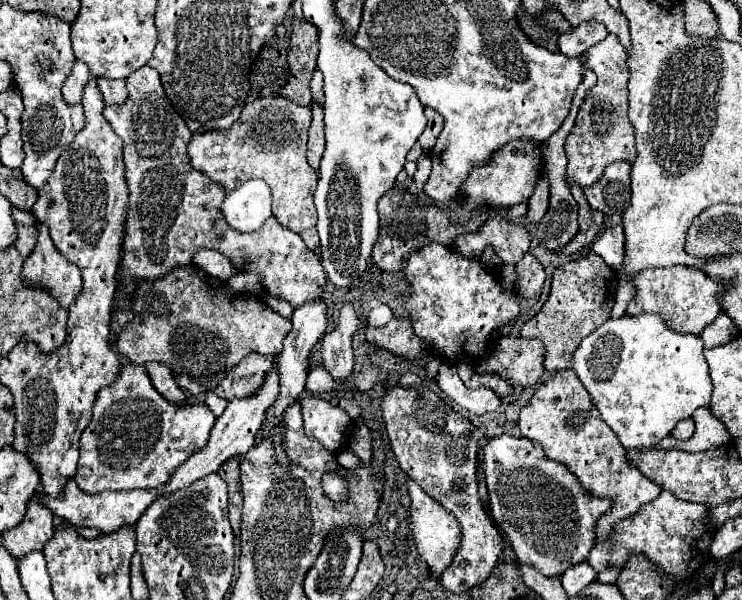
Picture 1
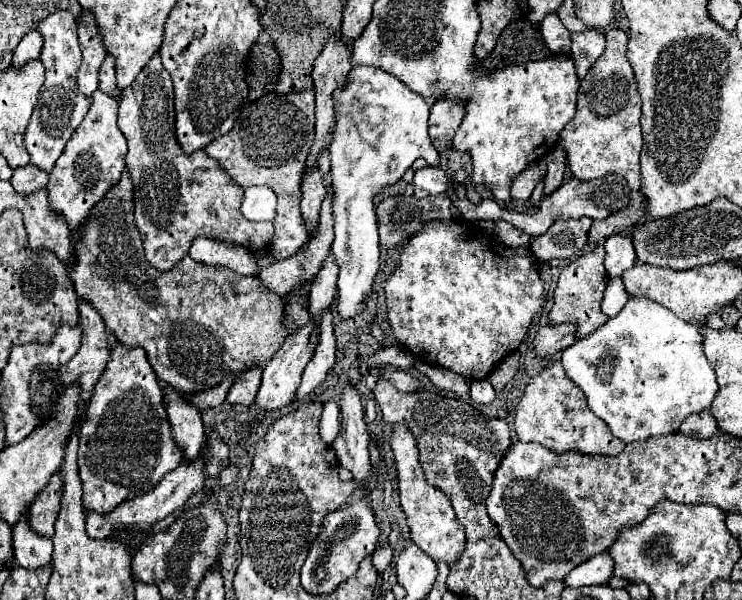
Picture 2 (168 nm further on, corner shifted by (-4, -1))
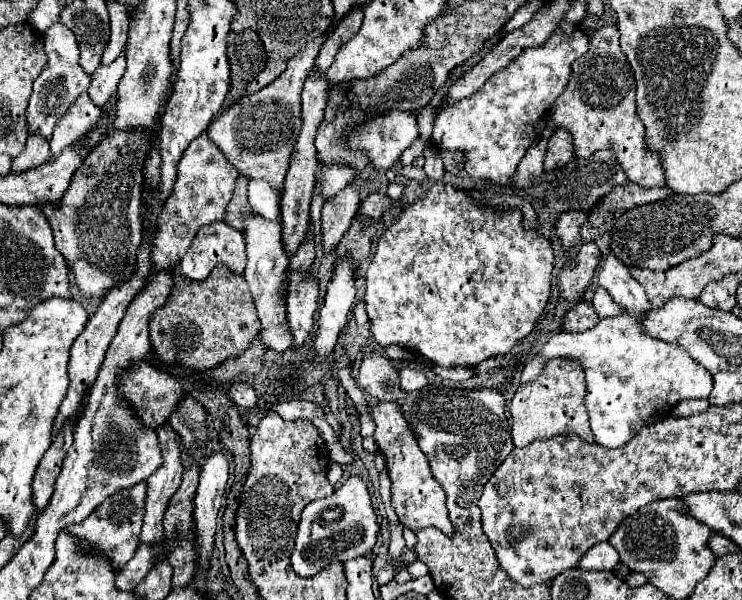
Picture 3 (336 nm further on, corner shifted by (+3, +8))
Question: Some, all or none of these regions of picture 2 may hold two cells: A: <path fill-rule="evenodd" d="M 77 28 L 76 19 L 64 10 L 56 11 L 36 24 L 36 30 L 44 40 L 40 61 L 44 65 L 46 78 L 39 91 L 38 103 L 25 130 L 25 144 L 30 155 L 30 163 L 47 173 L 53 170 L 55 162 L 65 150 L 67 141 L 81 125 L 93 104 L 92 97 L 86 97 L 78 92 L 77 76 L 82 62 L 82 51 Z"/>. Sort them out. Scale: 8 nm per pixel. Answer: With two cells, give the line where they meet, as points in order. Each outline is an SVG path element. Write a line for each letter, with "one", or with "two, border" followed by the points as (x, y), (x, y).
A: one

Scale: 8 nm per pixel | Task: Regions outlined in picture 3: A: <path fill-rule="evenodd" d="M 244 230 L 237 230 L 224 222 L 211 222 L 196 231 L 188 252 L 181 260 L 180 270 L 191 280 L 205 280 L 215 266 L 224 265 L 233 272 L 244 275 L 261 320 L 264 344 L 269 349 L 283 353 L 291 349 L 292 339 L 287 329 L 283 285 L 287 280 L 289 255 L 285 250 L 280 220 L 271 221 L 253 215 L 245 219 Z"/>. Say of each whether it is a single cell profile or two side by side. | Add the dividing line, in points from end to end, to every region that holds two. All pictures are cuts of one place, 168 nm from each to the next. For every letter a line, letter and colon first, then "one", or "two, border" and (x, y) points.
A: two, border (243, 231), (246, 255), (243, 274)

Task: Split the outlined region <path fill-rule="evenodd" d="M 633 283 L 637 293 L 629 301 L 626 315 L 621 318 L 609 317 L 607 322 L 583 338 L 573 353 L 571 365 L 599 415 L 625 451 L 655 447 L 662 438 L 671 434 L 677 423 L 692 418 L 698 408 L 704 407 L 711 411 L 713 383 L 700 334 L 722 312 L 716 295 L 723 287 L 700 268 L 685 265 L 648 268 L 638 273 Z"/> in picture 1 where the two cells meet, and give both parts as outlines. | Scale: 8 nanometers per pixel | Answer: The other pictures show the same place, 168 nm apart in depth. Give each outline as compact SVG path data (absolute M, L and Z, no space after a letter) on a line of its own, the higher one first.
M670 266L669 268L648 268L638 273L633 279L634 287L637 288L633 300L629 301L626 315L635 316L638 314L653 313L661 316L665 324L675 331L689 335L700 335L707 326L710 326L722 312L721 305L717 301L718 295L723 288L718 281L709 278L700 268L689 266Z
M657 314L609 317L607 322L579 343L579 348L573 353L571 368L625 451L655 447L662 438L671 434L677 423L692 418L698 408L704 407L711 411L713 383L704 358L703 339L700 335L689 335L671 329Z

